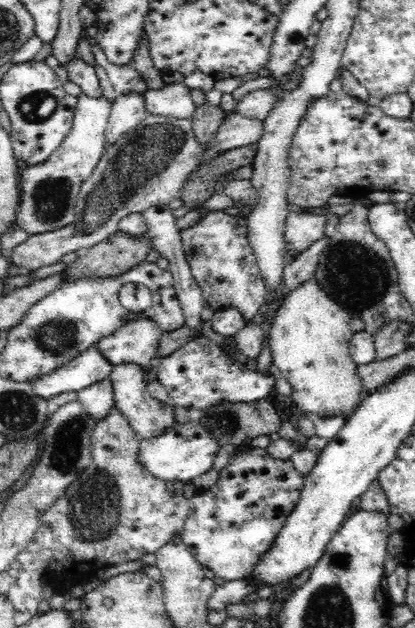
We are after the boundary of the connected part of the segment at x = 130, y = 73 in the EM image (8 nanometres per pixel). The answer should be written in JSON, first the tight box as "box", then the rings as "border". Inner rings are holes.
{"box":[91,40,147,96],"border":[[[94,40],[91,41],[91,48],[91,52],[95,55],[96,63],[106,70],[117,96],[125,96],[129,92],[144,94],[147,88],[144,82],[140,80],[139,71],[135,67],[130,65],[117,66],[108,61],[104,50]]]}

